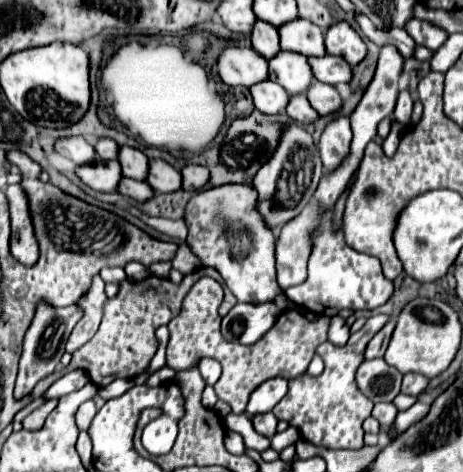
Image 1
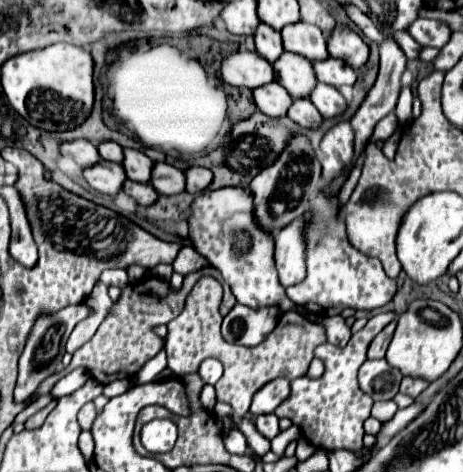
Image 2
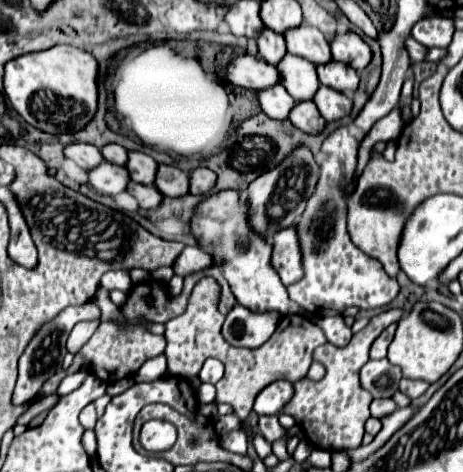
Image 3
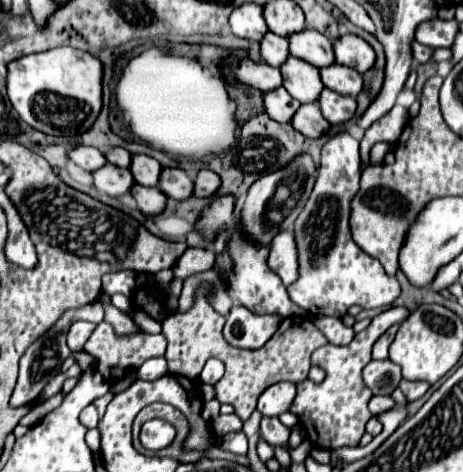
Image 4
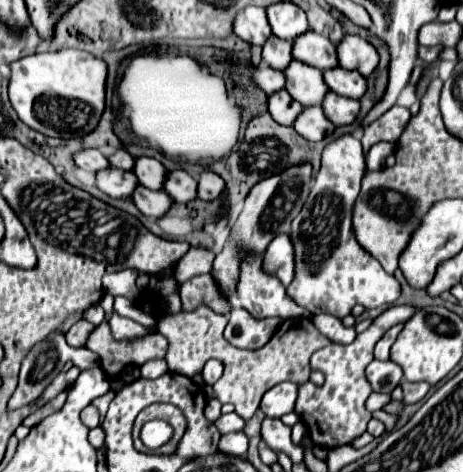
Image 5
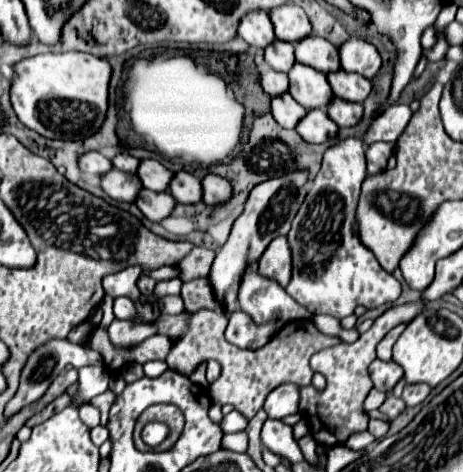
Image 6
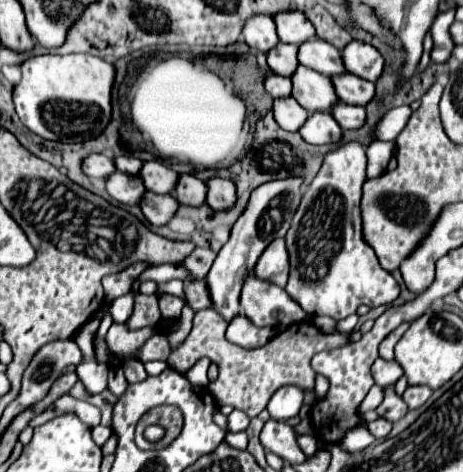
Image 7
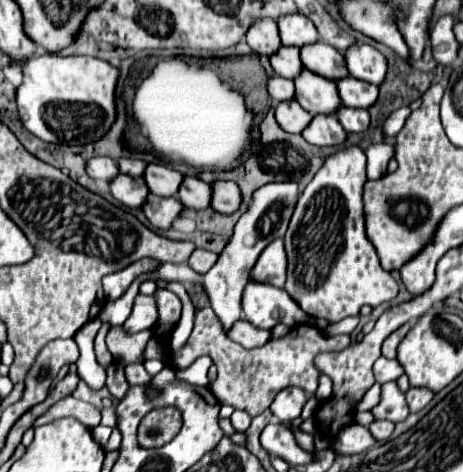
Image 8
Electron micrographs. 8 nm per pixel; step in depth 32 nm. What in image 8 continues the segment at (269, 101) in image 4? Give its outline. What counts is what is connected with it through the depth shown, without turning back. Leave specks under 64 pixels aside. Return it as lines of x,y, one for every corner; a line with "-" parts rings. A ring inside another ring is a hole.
286,100
276,104
276,120
280,124
280,128
284,128
286,132
296,132
300,134
304,130
304,124
308,124
308,120
312,120
312,116
308,112
304,112
304,108
296,102
296,100

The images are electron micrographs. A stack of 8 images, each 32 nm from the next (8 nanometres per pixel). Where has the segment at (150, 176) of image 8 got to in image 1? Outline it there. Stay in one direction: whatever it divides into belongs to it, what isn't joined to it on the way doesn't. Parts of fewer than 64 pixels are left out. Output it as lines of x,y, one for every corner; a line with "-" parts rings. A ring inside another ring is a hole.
118,146
118,162
122,166
122,174
128,178
144,180
144,174
148,174
148,158
138,148

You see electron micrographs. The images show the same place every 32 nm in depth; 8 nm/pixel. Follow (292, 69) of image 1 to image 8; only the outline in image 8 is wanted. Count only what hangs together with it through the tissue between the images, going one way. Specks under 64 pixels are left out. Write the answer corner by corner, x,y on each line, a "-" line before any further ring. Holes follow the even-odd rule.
302,68
300,74
294,78
294,86
296,86
294,98
312,116
336,114
336,108
340,108
340,96
336,92
336,84
316,72

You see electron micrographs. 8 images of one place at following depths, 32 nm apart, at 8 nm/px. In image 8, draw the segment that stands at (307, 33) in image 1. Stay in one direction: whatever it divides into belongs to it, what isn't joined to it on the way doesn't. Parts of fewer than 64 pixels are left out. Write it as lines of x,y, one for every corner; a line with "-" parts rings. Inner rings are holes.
312,42
300,48
300,60
304,68
328,76
330,80
338,80
340,76
348,76
348,70
344,68
344,56
324,42

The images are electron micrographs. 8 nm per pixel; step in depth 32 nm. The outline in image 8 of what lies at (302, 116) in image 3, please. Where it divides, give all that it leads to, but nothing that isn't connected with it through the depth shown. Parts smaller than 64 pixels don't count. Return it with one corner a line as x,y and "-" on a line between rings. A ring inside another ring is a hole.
316,114
310,124
302,130
302,136
314,146
338,146
346,140
344,128
340,128
336,116
330,114

